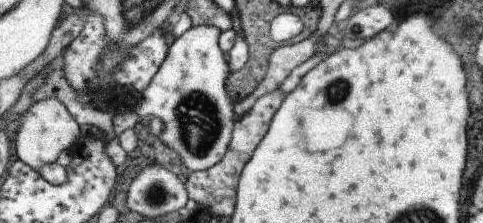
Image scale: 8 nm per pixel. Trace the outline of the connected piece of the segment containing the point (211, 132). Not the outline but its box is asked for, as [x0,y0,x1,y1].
[133,26,238,172]

